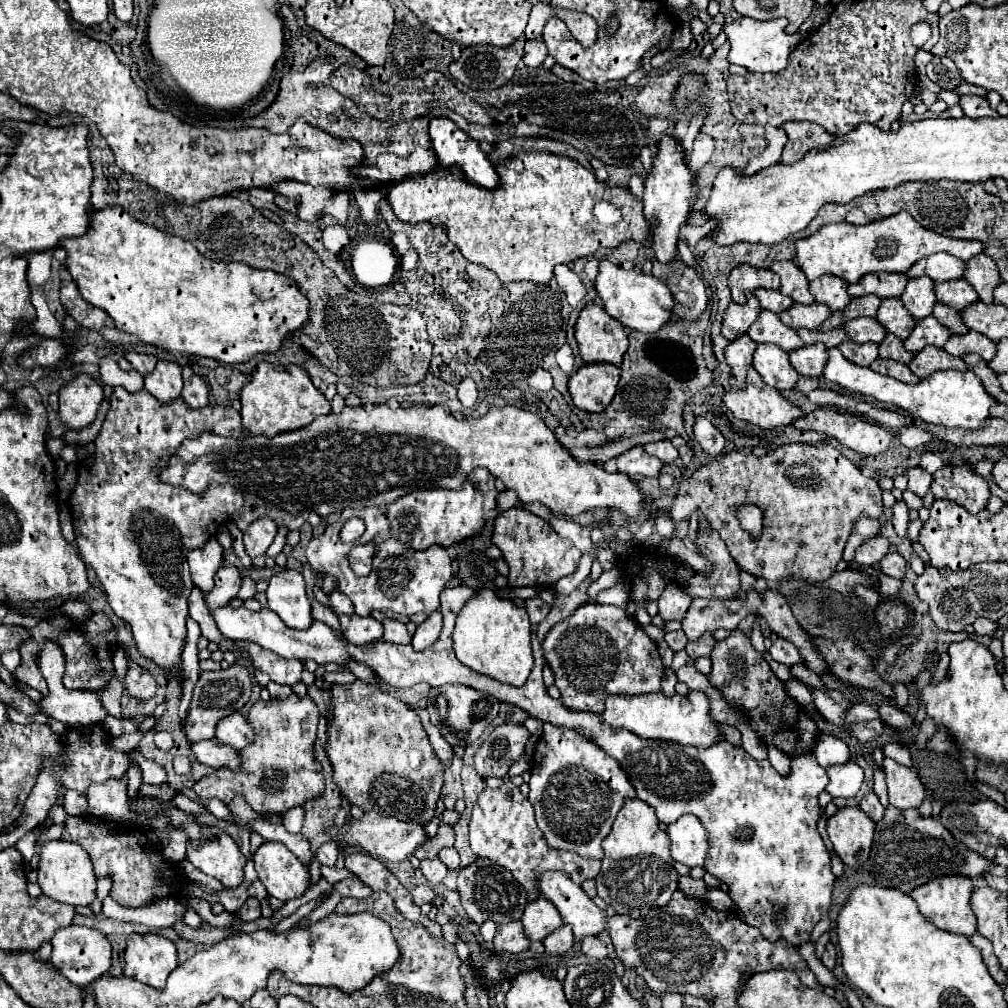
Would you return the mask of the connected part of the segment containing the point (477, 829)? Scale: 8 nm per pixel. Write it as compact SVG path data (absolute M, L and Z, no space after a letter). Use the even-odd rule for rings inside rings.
M506 781L498 789L486 787L478 797L470 819L470 845L478 857L486 857L512 871L512 875L524 885L528 893L536 889L536 875L548 869L566 871L576 885L580 885L584 879L596 877L600 871L600 861L596 859L584 859L570 851L552 851L534 821L532 803L510 781Z

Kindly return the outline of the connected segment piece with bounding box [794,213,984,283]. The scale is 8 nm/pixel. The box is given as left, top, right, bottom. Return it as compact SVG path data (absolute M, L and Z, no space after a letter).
M896 213L882 221L874 221L862 227L850 223L832 223L820 227L814 235L796 241L796 257L794 263L804 271L806 279L818 279L826 273L832 273L846 283L856 283L862 275L874 271L888 271L888 273L906 273L916 261L946 251L962 261L984 251L980 241L962 241L938 235L930 229L924 229L914 217L908 213Z

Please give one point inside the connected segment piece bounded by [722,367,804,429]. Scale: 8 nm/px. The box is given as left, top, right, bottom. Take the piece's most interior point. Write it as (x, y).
(757, 403)

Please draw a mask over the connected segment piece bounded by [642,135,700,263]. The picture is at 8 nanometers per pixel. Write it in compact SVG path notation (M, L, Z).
M662 135L658 143L658 151L652 157L652 169L644 181L644 193L642 193L642 205L644 205L644 215L648 219L660 219L660 225L652 231L654 239L654 249L656 249L656 259L660 263L670 263L676 259L678 251L678 237L680 237L680 227L688 221L688 215L696 203L698 197L698 183L696 175L692 175L688 161L684 159L686 153L682 145L672 137L672 135Z

